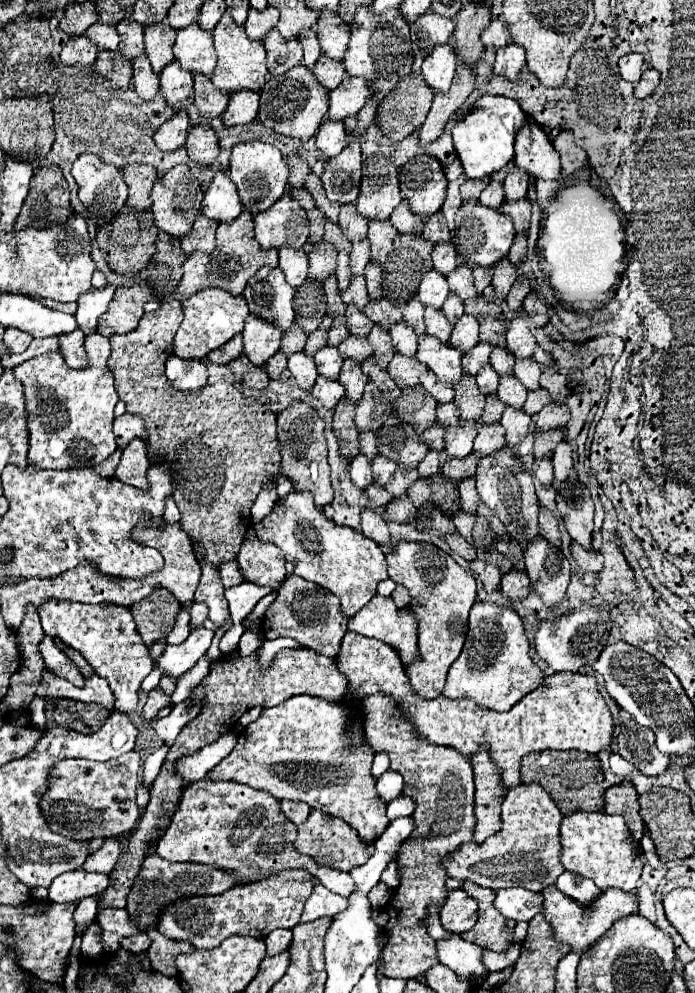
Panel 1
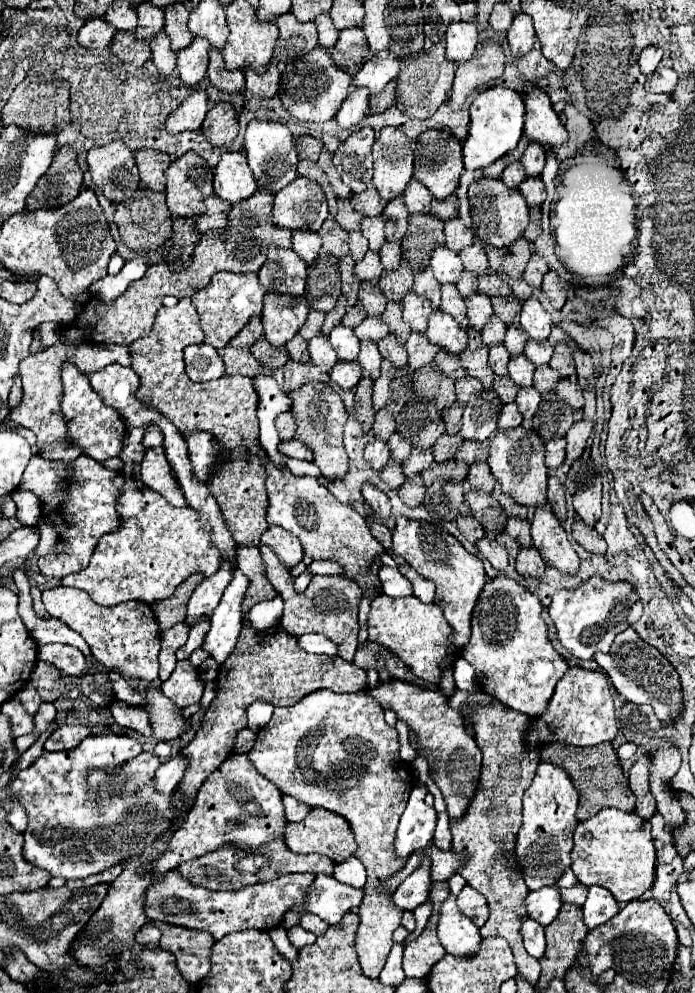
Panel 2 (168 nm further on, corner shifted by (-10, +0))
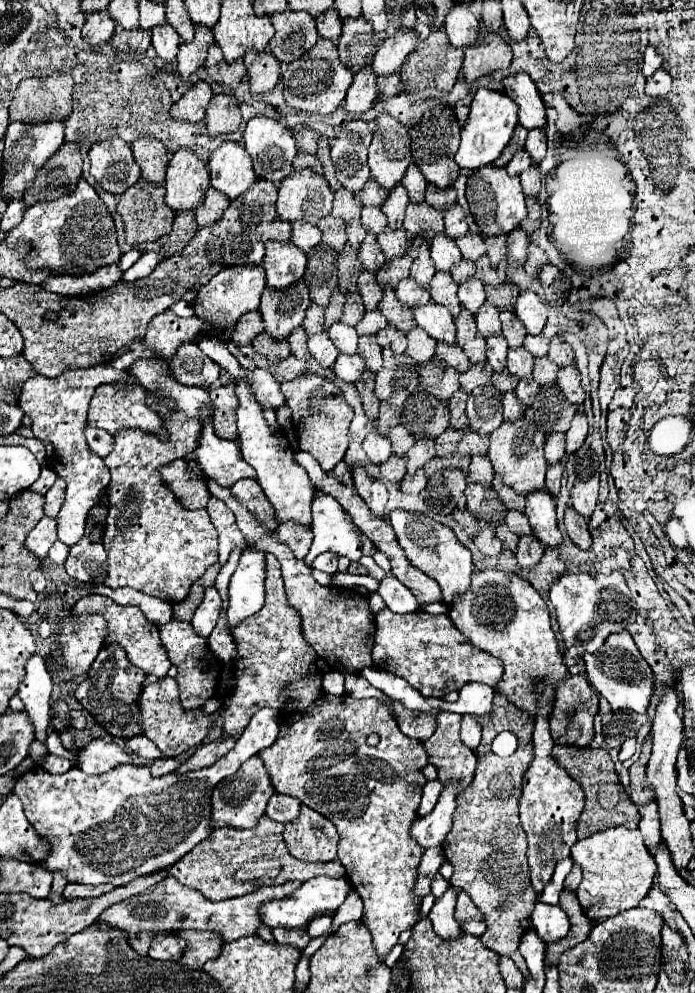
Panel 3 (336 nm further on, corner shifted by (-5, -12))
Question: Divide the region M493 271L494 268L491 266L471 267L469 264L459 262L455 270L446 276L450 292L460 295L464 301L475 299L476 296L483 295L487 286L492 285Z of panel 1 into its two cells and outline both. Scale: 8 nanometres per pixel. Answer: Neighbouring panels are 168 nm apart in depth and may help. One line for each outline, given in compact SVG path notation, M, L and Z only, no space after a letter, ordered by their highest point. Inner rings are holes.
M459 262L455 270L446 276L450 292L460 295L462 300L475 299L478 296L474 284L472 267L469 264Z
M478 265L472 267L474 284L478 295L483 295L485 288L492 285L493 271L494 268L491 266L488 266L487 268Z

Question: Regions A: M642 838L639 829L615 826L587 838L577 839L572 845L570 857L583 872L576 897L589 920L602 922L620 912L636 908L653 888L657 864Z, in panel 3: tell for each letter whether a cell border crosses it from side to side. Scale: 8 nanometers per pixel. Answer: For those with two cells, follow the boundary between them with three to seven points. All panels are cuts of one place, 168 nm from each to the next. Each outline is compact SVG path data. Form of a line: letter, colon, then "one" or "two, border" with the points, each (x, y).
A: one

